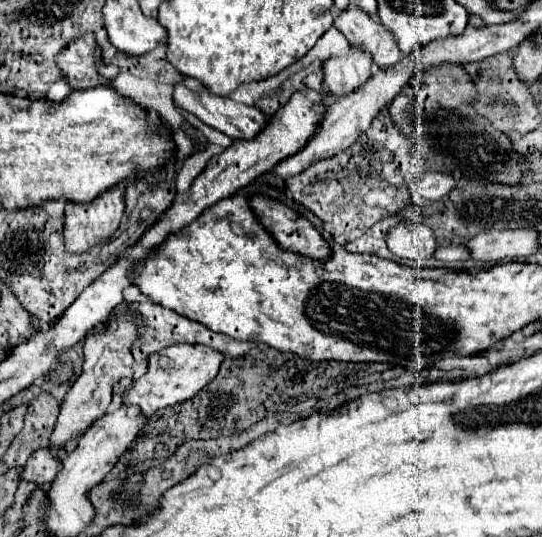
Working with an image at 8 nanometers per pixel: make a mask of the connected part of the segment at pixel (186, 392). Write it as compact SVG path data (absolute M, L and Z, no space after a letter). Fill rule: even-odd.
M172 345L152 355L148 361L148 373L134 381L132 389L124 397L124 405L138 405L144 417L150 417L154 411L164 409L168 405L176 405L192 399L202 387L206 387L218 373L220 363L224 361L224 353L216 349L208 349L206 345Z

